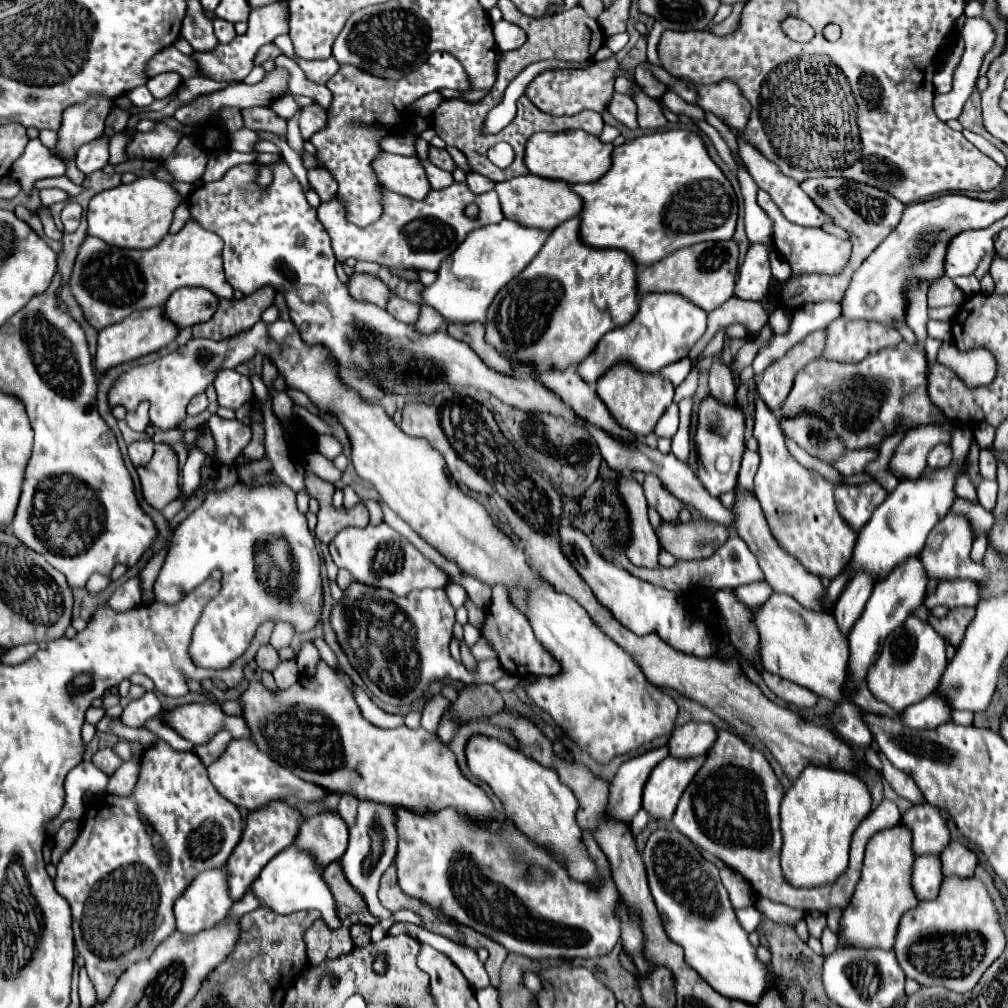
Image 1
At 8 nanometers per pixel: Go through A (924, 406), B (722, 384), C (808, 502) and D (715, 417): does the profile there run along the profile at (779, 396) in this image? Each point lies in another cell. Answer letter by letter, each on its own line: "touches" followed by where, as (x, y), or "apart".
A: touches (793, 382)
B: apart
C: touches (765, 404)
D: apart

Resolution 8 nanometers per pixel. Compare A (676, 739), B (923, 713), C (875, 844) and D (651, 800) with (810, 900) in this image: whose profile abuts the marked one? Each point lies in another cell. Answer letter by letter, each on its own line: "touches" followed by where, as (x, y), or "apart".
A: touches (713, 742)
B: apart
C: touches (863, 858)
D: touches (685, 788)

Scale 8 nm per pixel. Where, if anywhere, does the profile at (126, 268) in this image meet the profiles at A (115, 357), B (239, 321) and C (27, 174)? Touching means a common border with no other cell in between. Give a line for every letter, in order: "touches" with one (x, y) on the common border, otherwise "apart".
A: touches (129, 315)
B: touches (224, 297)
C: apart

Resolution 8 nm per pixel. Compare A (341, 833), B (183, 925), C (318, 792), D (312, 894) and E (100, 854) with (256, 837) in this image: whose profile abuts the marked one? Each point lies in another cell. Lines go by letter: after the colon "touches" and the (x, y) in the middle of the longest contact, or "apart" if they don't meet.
A: touches (297, 830)
B: touches (226, 885)
C: touches (268, 805)
D: touches (267, 863)
E: touches (235, 844)

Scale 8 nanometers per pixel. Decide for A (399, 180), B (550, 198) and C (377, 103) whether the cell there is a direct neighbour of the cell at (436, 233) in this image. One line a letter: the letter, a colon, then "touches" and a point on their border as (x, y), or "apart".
A: touches (406, 195)
B: touches (498, 200)
C: touches (352, 221)

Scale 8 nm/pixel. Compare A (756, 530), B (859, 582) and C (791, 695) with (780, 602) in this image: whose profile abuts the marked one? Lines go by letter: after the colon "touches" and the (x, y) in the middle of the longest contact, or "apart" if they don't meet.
A: touches (794, 598)
B: touches (836, 626)
C: touches (792, 681)

